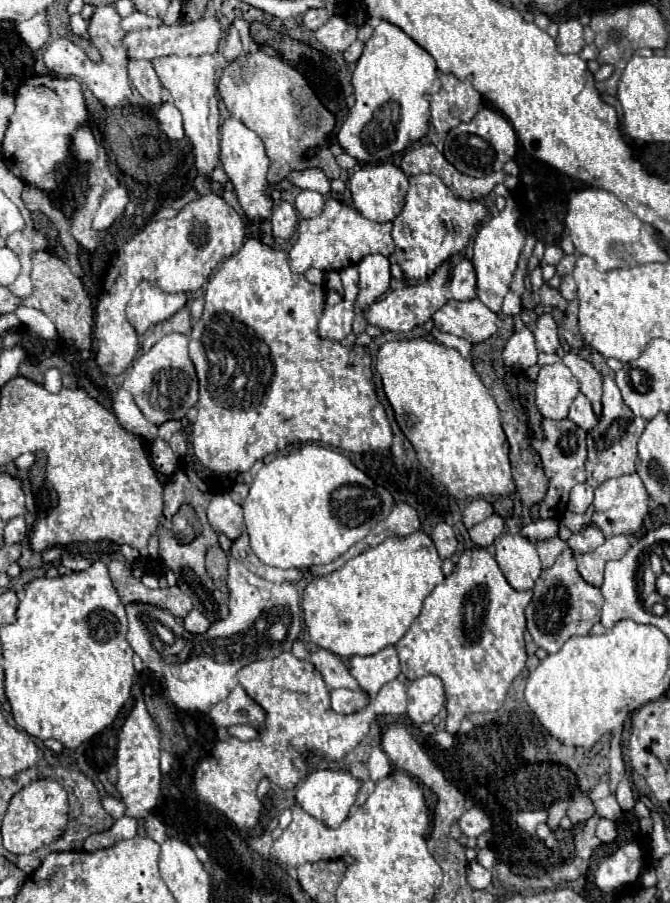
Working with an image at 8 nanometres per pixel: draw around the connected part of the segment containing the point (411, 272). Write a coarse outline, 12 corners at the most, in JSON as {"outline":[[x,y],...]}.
{"outline":[[434,174],[410,178],[394,220],[406,278],[426,282],[488,216]]}

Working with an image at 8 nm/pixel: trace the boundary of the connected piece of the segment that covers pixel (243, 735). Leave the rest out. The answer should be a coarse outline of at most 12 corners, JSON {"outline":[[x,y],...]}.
{"outline":[[244,724],[230,726],[230,736],[252,740],[258,730]]}

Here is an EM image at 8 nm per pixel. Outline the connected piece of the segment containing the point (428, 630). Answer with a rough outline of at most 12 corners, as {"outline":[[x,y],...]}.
{"outline":[[486,548],[466,550],[394,644],[436,676],[446,732],[502,706],[524,670],[524,610]]}

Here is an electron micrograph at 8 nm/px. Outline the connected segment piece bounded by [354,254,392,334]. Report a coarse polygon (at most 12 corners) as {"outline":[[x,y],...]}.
{"outline":[[372,254],[358,264],[360,282],[354,334],[364,332],[364,312],[389,289],[390,262]]}

